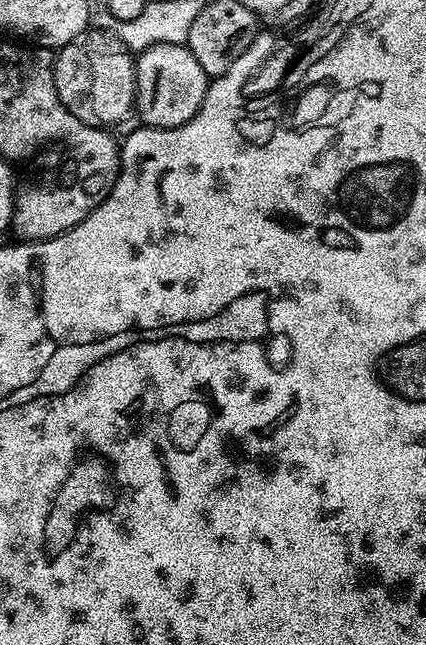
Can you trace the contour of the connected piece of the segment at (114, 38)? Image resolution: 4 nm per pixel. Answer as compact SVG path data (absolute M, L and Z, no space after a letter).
M96 27L89 28L70 43L57 51L53 61L55 70L55 89L59 101L82 123L92 127L113 127L133 113L136 95L136 72L133 57L128 56L130 48L120 36Z

